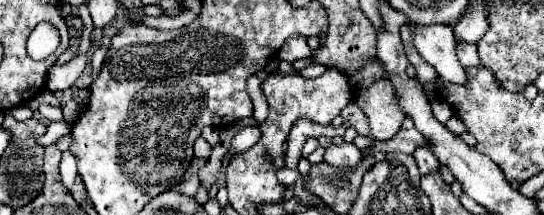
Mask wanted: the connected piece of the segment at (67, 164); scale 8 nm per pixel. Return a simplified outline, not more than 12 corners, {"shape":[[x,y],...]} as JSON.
{"shape":[[70,152],[62,154],[60,176],[70,188],[78,176],[76,160]]}

